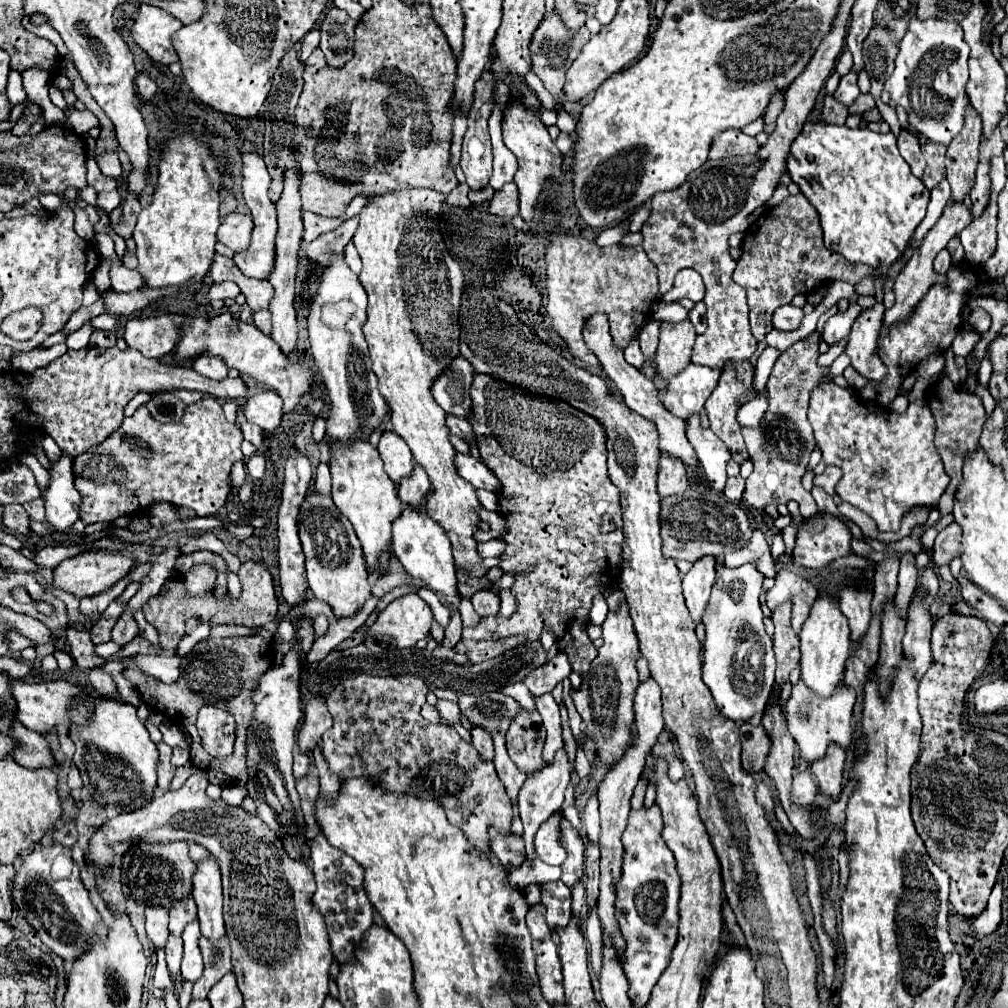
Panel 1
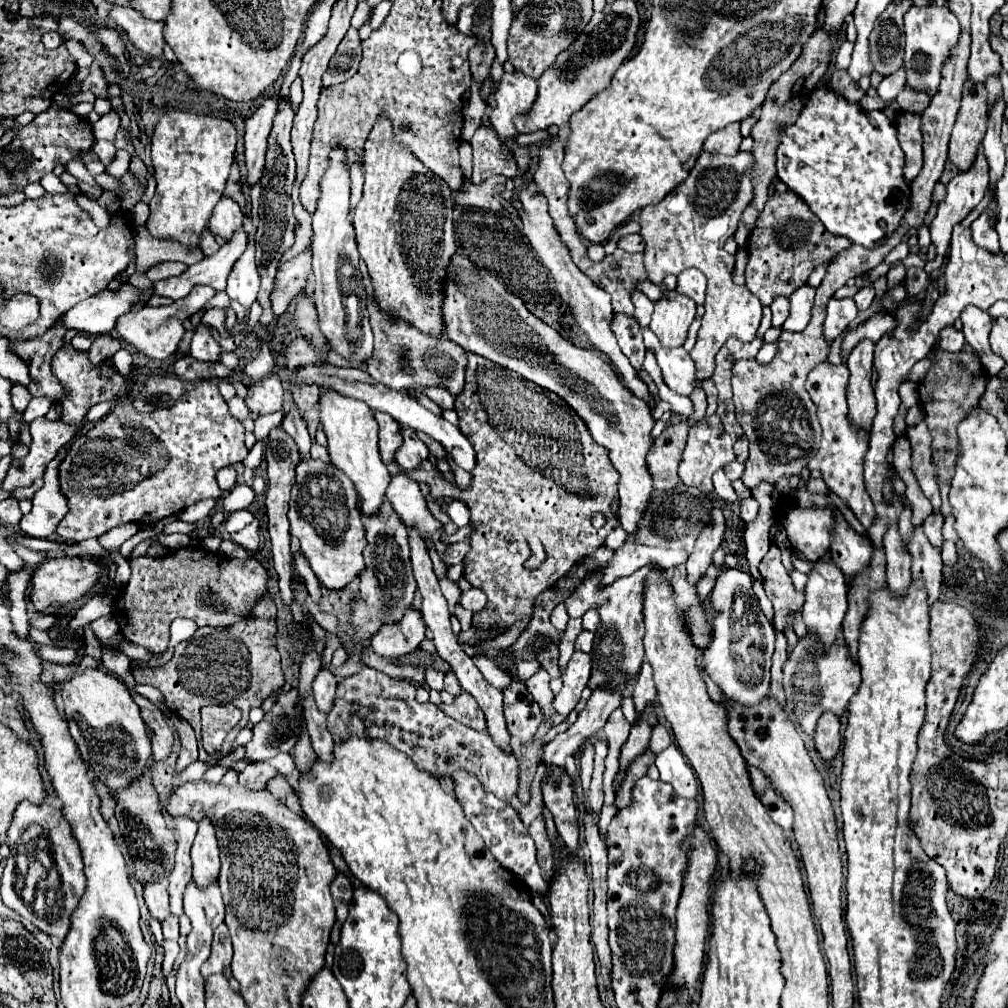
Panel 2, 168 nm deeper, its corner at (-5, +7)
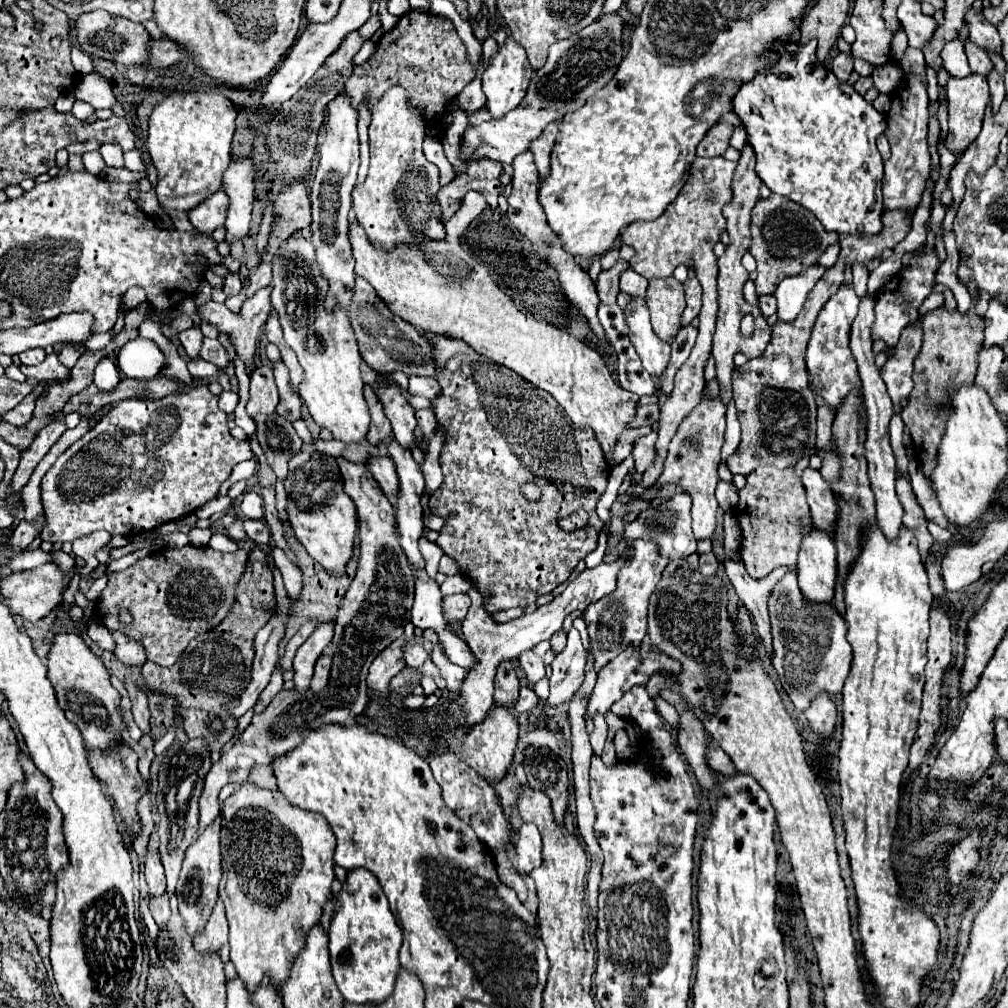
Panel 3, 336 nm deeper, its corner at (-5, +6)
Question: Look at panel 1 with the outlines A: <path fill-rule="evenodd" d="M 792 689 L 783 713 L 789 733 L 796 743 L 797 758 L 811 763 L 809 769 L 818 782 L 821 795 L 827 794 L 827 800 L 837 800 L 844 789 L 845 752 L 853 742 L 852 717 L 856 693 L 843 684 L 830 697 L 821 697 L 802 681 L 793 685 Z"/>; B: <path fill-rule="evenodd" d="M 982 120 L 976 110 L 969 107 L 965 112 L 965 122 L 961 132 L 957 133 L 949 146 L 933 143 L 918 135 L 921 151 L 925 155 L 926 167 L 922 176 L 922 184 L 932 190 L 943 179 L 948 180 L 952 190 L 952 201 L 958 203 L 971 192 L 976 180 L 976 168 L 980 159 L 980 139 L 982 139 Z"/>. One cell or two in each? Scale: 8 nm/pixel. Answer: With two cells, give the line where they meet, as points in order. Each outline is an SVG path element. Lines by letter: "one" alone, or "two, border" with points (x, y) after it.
A: two, border (845, 750), (832, 743), (823, 756), (811, 763)
B: two, border (947, 146), (944, 157), (946, 178)

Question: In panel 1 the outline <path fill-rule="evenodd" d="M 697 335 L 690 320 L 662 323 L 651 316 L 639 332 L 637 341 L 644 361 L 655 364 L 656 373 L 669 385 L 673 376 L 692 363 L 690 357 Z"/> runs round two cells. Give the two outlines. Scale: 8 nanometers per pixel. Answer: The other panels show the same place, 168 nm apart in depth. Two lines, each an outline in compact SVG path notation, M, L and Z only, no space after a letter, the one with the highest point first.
M653 319L645 323L639 332L637 341L639 342L641 351L643 351L644 361L655 364L655 354L658 347L659 334L661 331L662 321Z
M690 320L662 323L655 354L655 367L656 373L662 377L666 385L669 385L673 376L686 370L692 363L690 357L697 335Z

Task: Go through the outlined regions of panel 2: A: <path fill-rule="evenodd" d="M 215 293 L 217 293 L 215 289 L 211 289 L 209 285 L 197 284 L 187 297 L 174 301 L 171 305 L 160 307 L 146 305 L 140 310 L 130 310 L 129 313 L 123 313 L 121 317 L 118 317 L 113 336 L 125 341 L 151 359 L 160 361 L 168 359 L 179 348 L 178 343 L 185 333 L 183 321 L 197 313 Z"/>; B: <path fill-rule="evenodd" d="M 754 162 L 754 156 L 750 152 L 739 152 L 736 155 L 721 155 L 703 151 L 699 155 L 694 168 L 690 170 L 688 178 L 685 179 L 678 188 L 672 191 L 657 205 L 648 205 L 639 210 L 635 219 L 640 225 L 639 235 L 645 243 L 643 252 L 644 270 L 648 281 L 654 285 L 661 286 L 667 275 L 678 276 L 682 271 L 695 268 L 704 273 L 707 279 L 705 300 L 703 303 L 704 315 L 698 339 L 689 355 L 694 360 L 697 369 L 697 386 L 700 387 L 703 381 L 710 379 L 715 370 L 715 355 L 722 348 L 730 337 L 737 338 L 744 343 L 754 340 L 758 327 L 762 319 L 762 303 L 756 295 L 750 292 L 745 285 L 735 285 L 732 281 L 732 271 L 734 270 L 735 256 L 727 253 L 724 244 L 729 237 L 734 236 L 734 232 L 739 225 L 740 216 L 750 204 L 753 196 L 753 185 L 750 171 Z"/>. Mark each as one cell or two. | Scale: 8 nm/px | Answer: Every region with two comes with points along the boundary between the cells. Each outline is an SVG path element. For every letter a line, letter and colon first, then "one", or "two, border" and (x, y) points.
A: one
B: one

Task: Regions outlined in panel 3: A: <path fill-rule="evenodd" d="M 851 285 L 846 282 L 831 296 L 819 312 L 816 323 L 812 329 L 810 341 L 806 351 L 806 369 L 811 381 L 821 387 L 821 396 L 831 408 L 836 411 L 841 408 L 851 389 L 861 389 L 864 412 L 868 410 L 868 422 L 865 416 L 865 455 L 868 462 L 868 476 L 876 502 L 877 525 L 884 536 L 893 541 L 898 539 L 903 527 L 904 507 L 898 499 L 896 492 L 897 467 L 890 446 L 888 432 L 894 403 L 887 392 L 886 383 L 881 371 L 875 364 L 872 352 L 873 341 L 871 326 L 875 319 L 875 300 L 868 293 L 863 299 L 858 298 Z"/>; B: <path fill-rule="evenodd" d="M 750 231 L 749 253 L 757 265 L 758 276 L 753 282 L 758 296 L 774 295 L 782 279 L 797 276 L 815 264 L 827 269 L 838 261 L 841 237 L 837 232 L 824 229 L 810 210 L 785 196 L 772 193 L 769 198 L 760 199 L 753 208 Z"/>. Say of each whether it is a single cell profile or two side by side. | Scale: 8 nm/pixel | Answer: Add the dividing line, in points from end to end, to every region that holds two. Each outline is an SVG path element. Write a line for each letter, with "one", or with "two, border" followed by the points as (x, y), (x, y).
A: two, border (861, 299), (850, 327), (848, 340), (851, 354), (856, 363), (860, 387)
B: two, border (838, 243), (831, 244), (821, 254), (818, 263)

